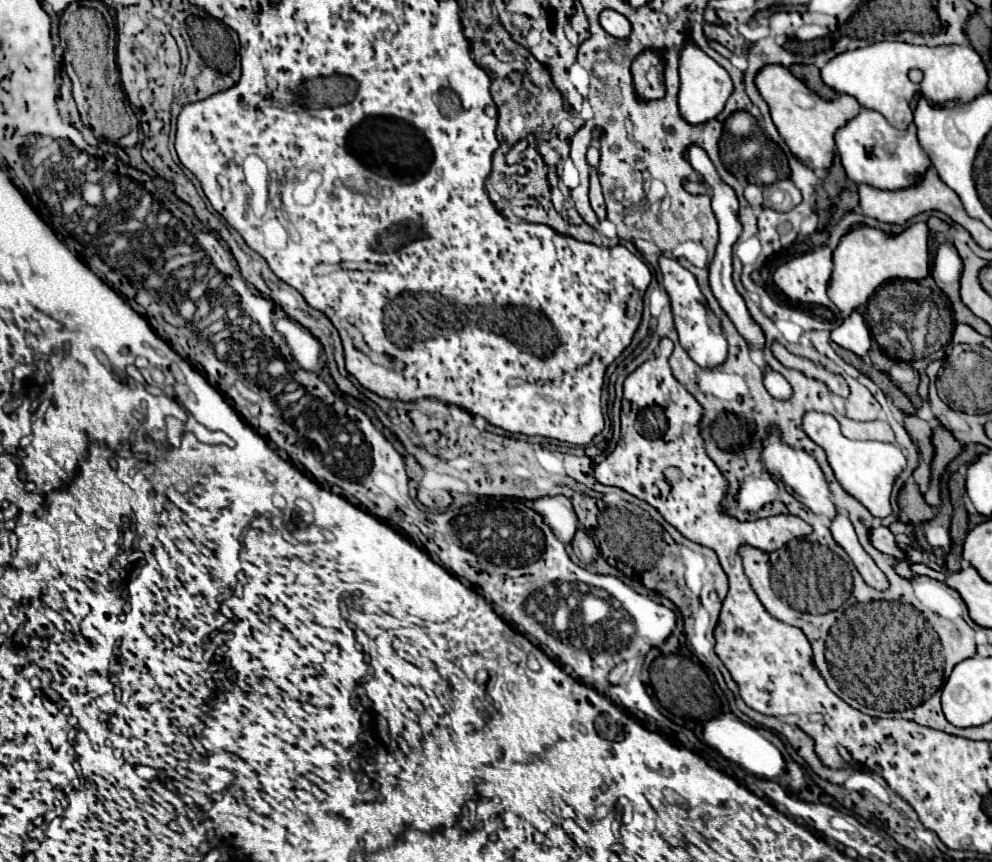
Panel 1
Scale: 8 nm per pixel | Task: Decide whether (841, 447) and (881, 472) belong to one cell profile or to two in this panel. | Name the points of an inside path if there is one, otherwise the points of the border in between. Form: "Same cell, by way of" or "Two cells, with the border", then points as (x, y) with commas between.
Same cell, by way of (861, 465)

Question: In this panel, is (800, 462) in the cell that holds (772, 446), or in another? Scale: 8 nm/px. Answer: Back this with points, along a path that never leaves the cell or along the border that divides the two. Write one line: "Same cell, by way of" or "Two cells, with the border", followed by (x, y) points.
Same cell, by way of (783, 463)

